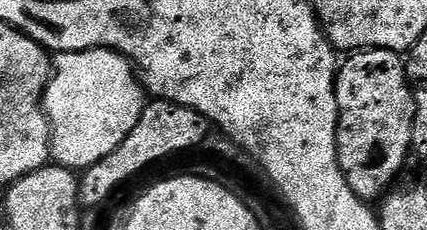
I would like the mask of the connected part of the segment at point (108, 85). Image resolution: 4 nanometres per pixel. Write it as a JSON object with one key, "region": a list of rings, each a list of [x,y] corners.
{"region":[[[85,49],[75,53],[59,53],[52,61],[52,76],[46,85],[44,108],[50,120],[50,156],[53,164],[66,169],[85,171],[100,159],[108,159],[128,135],[132,127],[140,123],[140,115],[146,110],[148,94],[142,88],[139,74],[133,65],[113,49]]]}

